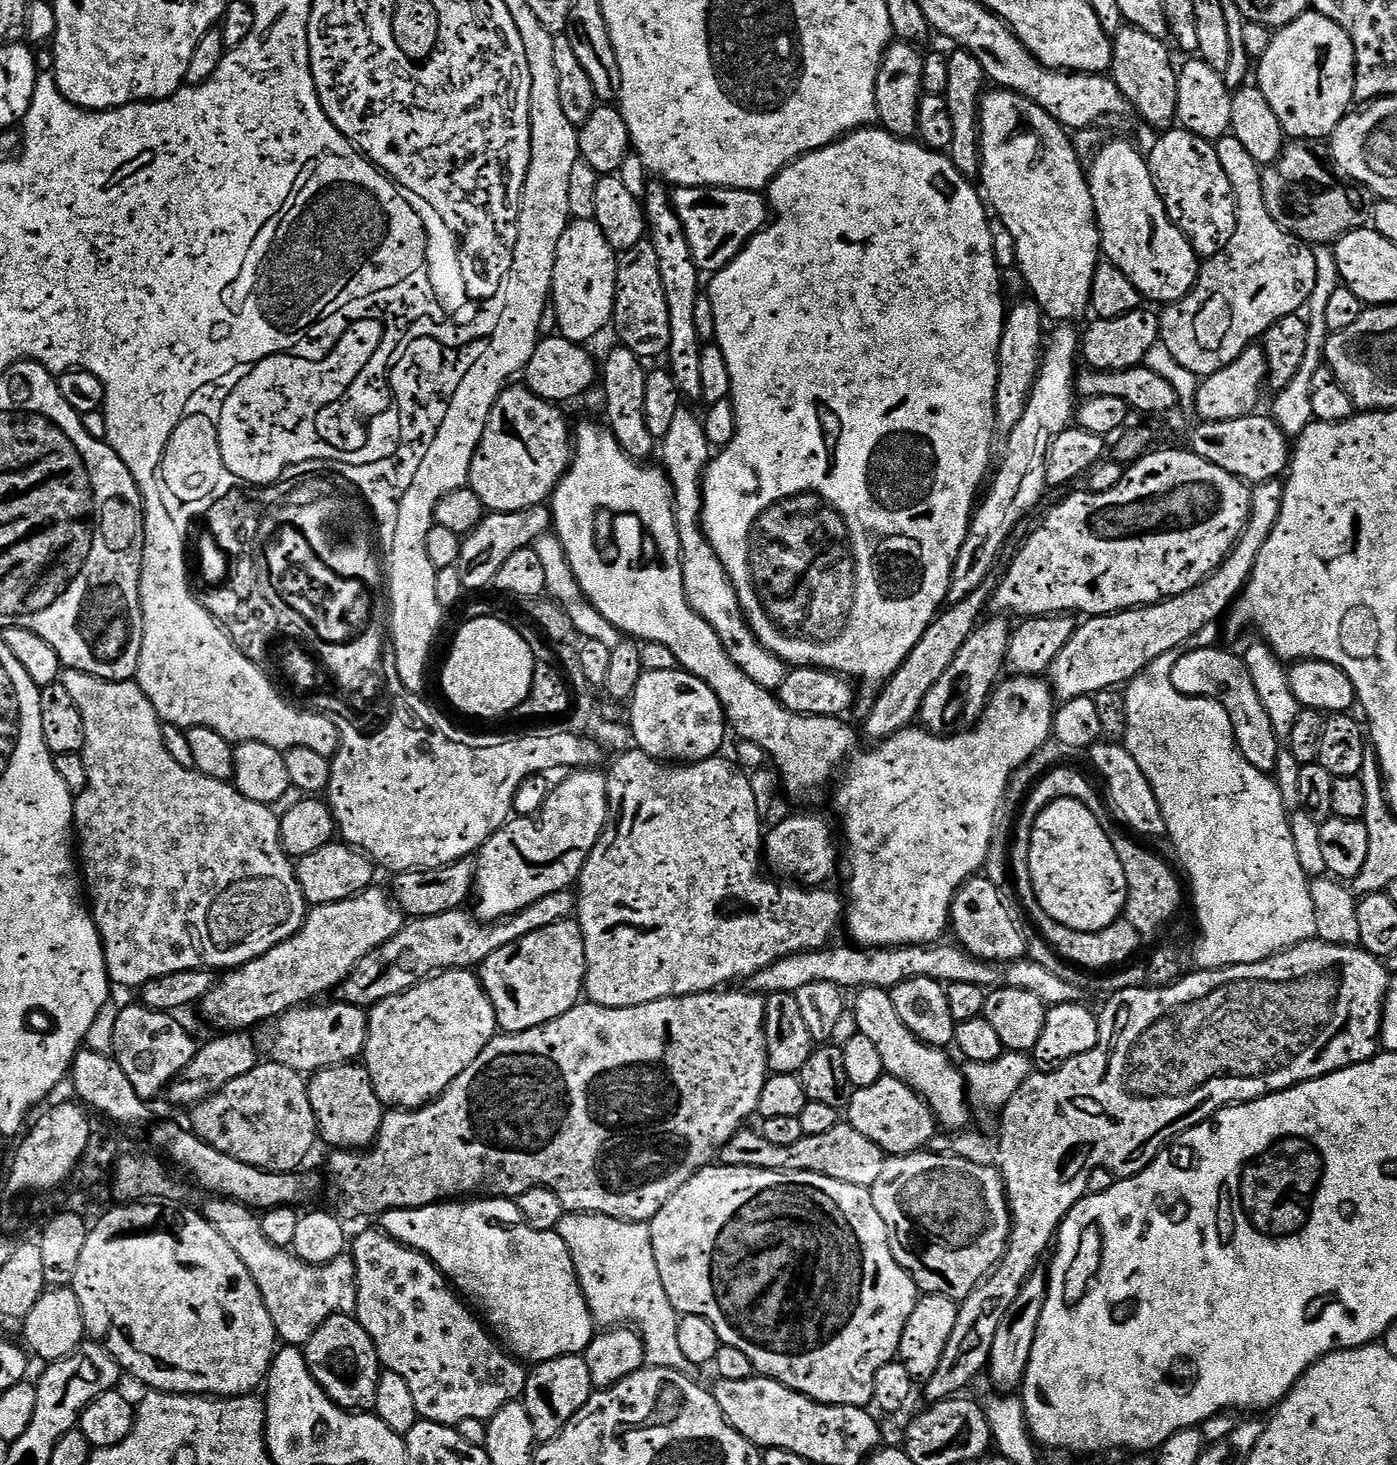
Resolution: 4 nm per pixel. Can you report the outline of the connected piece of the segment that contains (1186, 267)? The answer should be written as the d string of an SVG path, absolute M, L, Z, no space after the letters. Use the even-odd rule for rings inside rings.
M1124 140L1106 144L1095 153L1096 161L1086 172L1088 188L1094 198L1096 224L1100 227L1103 255L1146 299L1157 300L1160 306L1174 304L1196 285L1201 261L1164 209L1145 153Z

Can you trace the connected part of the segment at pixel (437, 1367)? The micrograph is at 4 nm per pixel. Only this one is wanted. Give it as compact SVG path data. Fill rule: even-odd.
M382 1230L375 1231L358 1233L356 1241L350 1244L350 1255L356 1263L354 1315L366 1334L370 1334L381 1365L406 1378L406 1386L410 1386L410 1394L414 1396L417 1417L449 1426L464 1426L460 1424L467 1420L487 1422L502 1406L523 1397L525 1369L520 1369L521 1365L497 1343L493 1333L477 1319L473 1309L457 1295L432 1261L399 1244Z

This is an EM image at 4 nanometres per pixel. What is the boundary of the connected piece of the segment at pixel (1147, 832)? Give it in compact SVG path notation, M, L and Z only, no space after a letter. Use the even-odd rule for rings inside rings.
M1104 743L1093 744L1090 755L1092 755L1092 764L1096 767L1097 774L1104 779L1104 784L1108 787L1106 803L1111 815L1125 829L1133 828L1140 836L1167 837L1168 827L1166 818L1162 814L1162 806L1158 806L1158 798L1146 778L1146 774L1142 774L1142 766L1138 766L1138 762L1134 762L1130 750L1123 743Z

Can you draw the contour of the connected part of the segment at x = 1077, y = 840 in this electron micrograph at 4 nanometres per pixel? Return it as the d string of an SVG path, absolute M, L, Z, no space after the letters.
M1083 799L1055 800L1031 825L1032 841L1028 844L1028 876L1032 879L1032 892L1040 903L1043 915L1070 930L1097 932L1124 916L1127 902L1127 880L1122 863L1118 860L1106 831L1098 824Z

